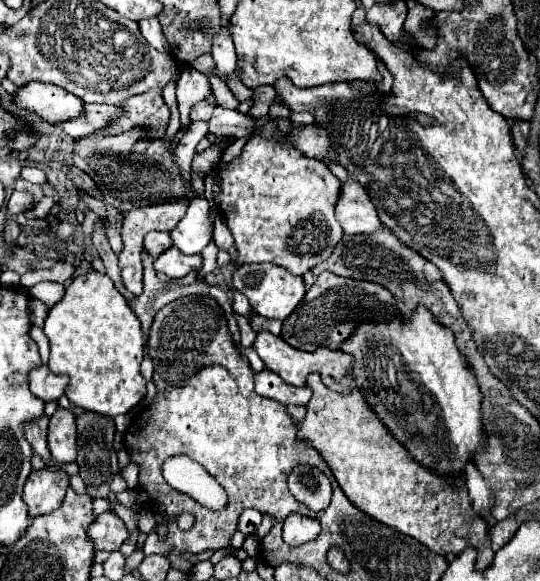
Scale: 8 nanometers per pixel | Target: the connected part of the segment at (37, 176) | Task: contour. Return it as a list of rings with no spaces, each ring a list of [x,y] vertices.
[[[25,166],[21,170],[21,178],[31,182],[31,184],[45,184],[45,172],[41,168],[35,168],[35,166]]]

